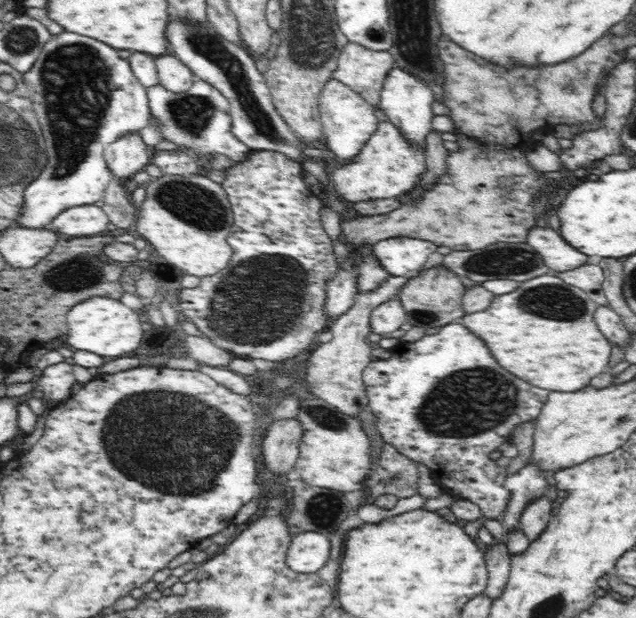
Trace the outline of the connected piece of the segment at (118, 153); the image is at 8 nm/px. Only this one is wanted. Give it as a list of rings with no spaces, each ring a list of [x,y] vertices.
[[[132,132],[111,143],[104,153],[104,158],[111,174],[115,178],[127,181],[129,177],[133,177],[134,174],[143,171],[146,165],[151,163],[152,153],[147,143],[143,142],[142,133]]]

